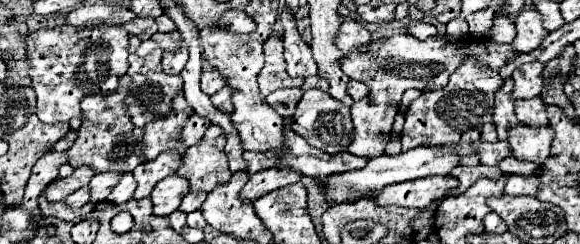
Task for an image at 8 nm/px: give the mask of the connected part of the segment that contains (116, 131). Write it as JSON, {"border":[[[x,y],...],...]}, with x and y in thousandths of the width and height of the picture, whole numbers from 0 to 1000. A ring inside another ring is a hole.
{"border":[[[214,307],[203,332],[203,365],[186,389],[155,389],[141,406],[141,520],[134,537],[134,570],[128,602],[117,619],[121,676],[131,693],[138,676],[159,684],[166,709],[176,701],[231,701],[234,676],[248,668],[252,643],[245,643],[245,529],[231,520],[224,496],[221,447],[214,406],[221,398],[224,373],[224,316]]]}

